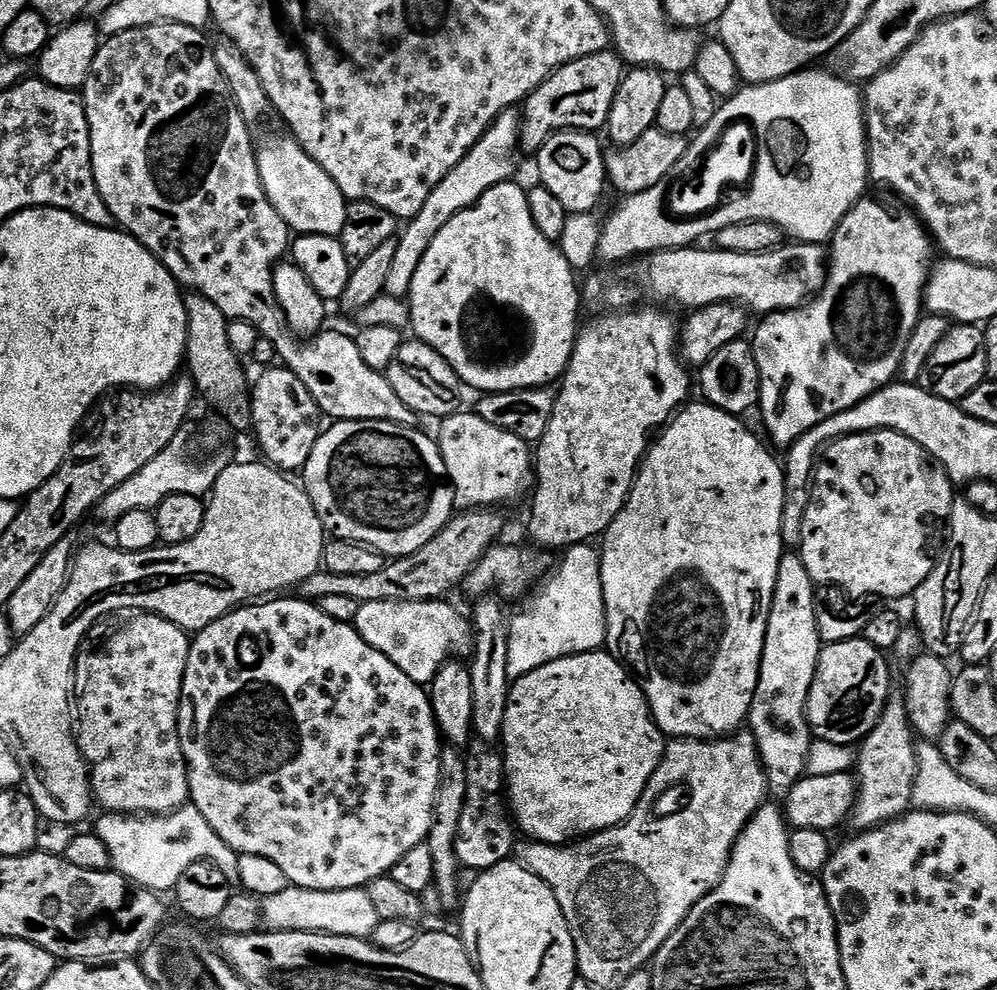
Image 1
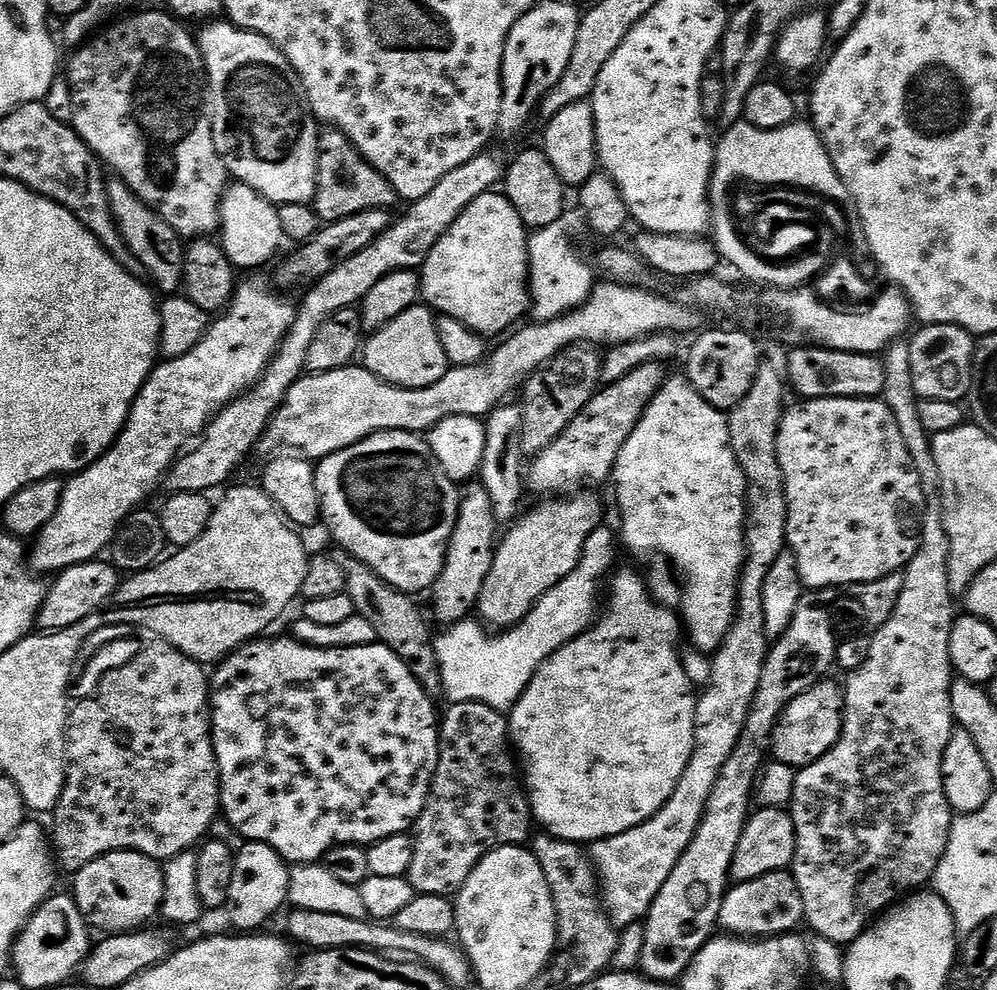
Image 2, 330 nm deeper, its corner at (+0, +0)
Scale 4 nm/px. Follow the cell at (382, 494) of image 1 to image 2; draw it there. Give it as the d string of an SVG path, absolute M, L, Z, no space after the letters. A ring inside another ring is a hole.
M376 432L346 450L338 450L334 454L325 456L323 460L315 465L315 470L316 485L320 495L322 524L328 527L329 534L340 543L337 545L343 551L355 556L357 560L370 565L387 584L394 585L399 592L409 594L417 594L416 592L427 593L431 589L432 583L438 578L438 574L442 574L442 566L448 549L448 539L452 536L452 531L456 525L462 499L461 493L459 491L456 493L457 485L446 475L440 463L434 458L427 439L423 435L414 432Z

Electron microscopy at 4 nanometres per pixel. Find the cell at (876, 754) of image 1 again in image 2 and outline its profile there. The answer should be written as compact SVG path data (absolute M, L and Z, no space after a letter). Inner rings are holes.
M901 338L892 344L883 353L884 369L886 370L886 386L884 387L884 405L894 414L894 422L898 422L898 430L902 430L902 442L906 442L906 450L910 450L910 458L914 458L914 466L918 470L918 478L922 482L924 491L924 521L920 531L920 545L914 554L914 558L909 562L908 567L903 569L904 581L902 582L902 595L898 598L898 606L894 614L890 614L890 622L886 626L875 629L871 637L872 645L870 654L862 662L860 668L847 673L848 684L843 685L844 689L844 725L842 734L838 742L818 762L810 766L799 769L796 772L796 781L793 784L793 796L790 803L792 821L796 831L796 853L790 865L792 877L796 879L798 890L802 894L804 903L804 920L813 929L815 935L826 938L830 942L847 946L852 941L864 933L864 929L869 927L877 919L878 914L892 907L905 894L911 894L923 889L924 884L935 877L938 866L946 854L946 846L950 838L950 830L954 813L950 802L946 798L946 790L942 786L942 754L946 754L946 746L950 742L954 731L954 721L952 718L952 707L950 706L950 690L954 679L954 669L950 658L950 630L954 619L952 603L954 597L950 590L950 538L946 534L946 522L944 521L944 511L942 510L942 478L938 478L938 465L934 463L934 450L932 449L932 436L922 426L922 418L918 418L918 406L921 399L914 390L914 374L910 371L910 343L907 339Z

